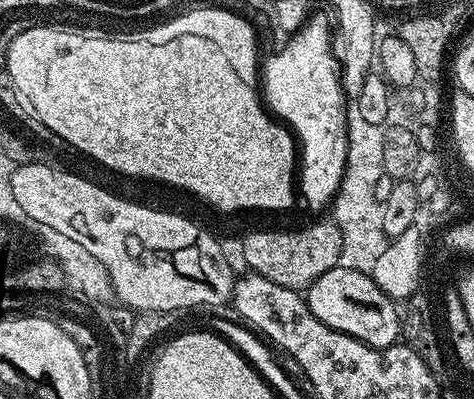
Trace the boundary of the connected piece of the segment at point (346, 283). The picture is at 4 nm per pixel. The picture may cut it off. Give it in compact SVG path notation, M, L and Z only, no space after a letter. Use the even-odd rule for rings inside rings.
M342 267L330 269L307 286L305 296L309 311L313 311L313 315L317 315L321 323L345 335L353 335L353 339L361 343L372 345L375 349L384 349L400 340L400 306L389 295L385 295L381 287L377 287L370 273Z

